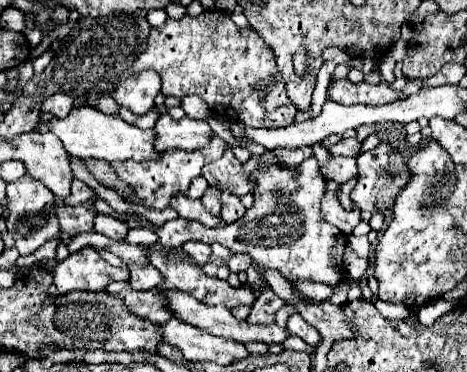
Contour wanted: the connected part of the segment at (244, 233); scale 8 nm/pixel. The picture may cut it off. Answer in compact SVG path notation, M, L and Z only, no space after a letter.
M311 156L297 168L285 168L285 166L261 166L261 168L257 168L255 174L253 174L253 182L257 182L255 188L253 188L255 202L253 202L251 210L247 210L245 216L239 218L233 224L221 224L217 228L207 228L199 222L191 222L191 220L185 220L185 218L175 218L171 222L165 222L161 228L155 228L151 222L141 218L139 214L131 214L131 220L127 220L127 224L131 228L155 230L163 248L179 248L189 240L199 240L199 242L205 242L205 244L219 242L219 244L227 246L231 252L249 254L259 272L277 270L281 276L307 278L307 280L313 280L313 282L323 282L323 284L335 286L343 278L343 272L345 272L343 250L345 250L347 242L345 242L345 236L341 234L339 228L335 228L333 224L327 224L321 218L321 200L325 196L327 186L325 186L325 180L321 178L321 174L317 174L317 164L319 162Z

